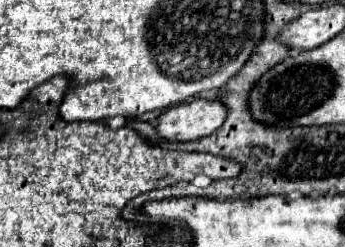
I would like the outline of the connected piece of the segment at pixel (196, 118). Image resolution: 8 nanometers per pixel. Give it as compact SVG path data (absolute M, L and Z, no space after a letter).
M193 100L167 108L155 124L155 130L161 138L169 142L189 142L211 134L225 122L225 106L211 100Z

